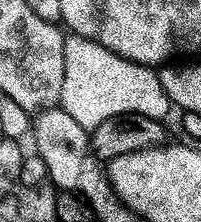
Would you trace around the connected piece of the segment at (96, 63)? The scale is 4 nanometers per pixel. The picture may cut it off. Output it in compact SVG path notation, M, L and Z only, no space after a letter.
M68 33L64 40L64 62L64 84L59 101L63 110L88 132L97 129L103 121L123 114L163 120L167 113L172 113L169 96L165 88L161 88L161 80L152 67L125 60L117 52L109 52L109 48L73 33Z

